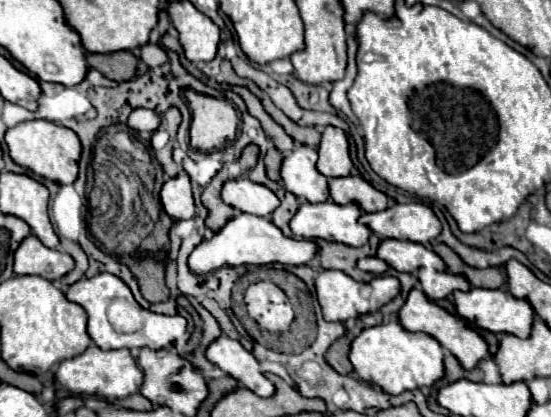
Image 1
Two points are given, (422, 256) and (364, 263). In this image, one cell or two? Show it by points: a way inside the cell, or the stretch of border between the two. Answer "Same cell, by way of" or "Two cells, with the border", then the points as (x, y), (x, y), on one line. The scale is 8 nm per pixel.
Two cells, with the border (377, 255), (379, 258), (381, 258), (381, 260), (384, 260), (390, 267)

